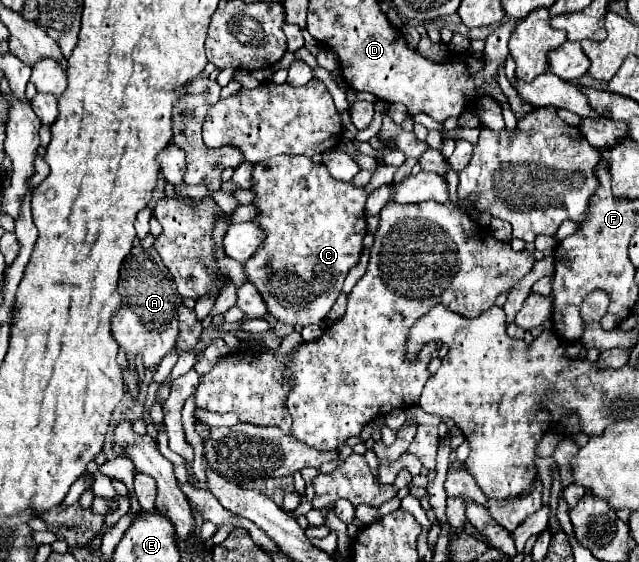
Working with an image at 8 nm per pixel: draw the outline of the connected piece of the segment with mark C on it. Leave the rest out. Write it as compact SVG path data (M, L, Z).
M289 155L257 163L253 167L251 183L251 191L255 193L251 205L259 209L259 215L253 219L253 223L257 223L265 231L265 239L259 249L243 263L247 281L257 287L269 315L277 321L287 325L313 325L323 321L343 289L347 271L357 265L363 251L363 237L367 233L365 187L355 187L353 183L333 179L325 165L313 163L309 157Z

